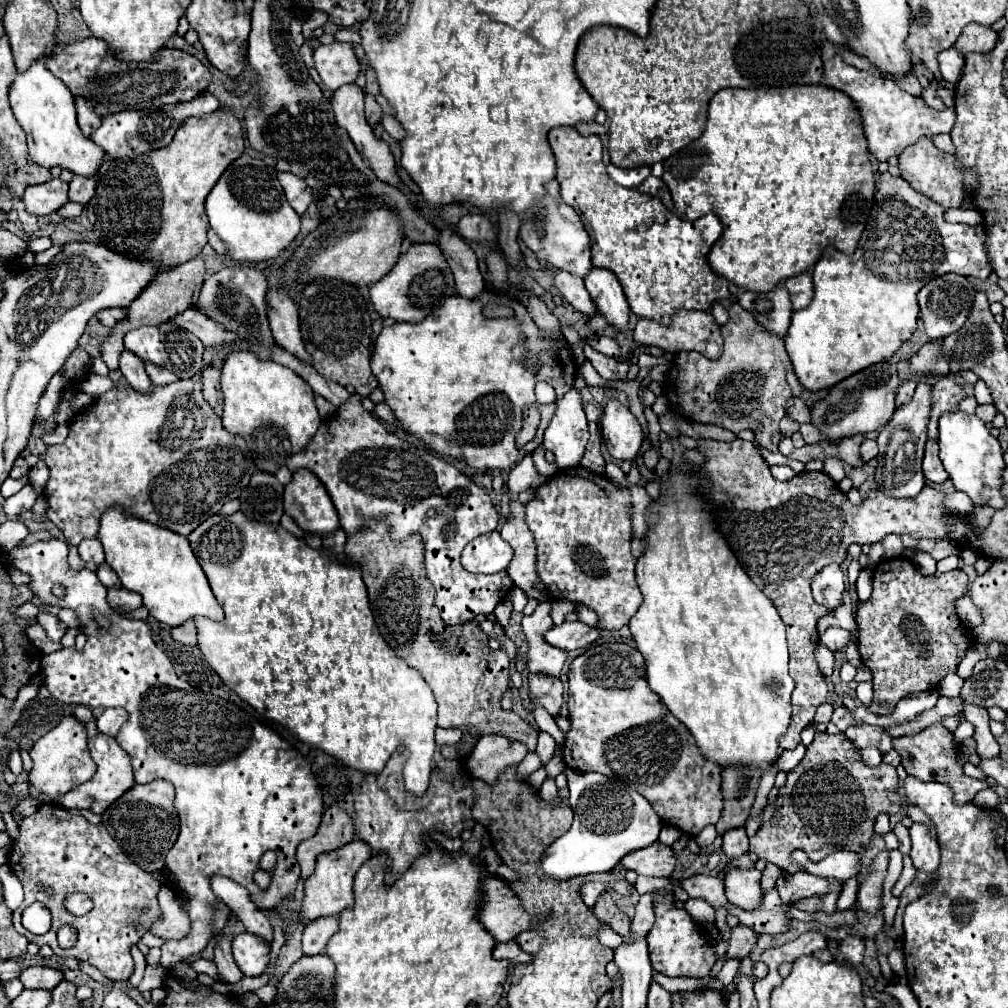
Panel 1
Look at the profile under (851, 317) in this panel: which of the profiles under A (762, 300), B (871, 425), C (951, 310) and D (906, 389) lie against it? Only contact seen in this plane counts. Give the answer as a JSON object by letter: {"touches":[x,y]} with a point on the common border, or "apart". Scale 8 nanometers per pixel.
{"A":{"touches":[788,324]},"B":{"touches":[856,372]},"C":{"touches":[932,279]},"D":"apart"}

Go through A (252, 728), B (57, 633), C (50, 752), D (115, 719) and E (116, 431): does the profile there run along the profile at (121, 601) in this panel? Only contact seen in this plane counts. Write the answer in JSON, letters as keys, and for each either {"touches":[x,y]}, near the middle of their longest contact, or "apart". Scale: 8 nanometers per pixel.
{"A":{"touches":[109,603]},"B":"apart","C":"apart","D":"apart","E":"apart"}

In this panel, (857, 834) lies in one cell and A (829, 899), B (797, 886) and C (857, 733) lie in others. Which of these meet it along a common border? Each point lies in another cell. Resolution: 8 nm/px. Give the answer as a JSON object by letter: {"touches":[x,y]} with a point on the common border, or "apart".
{"A":"apart","B":{"touches":[793,873]},"C":{"touches":[850,741]}}

